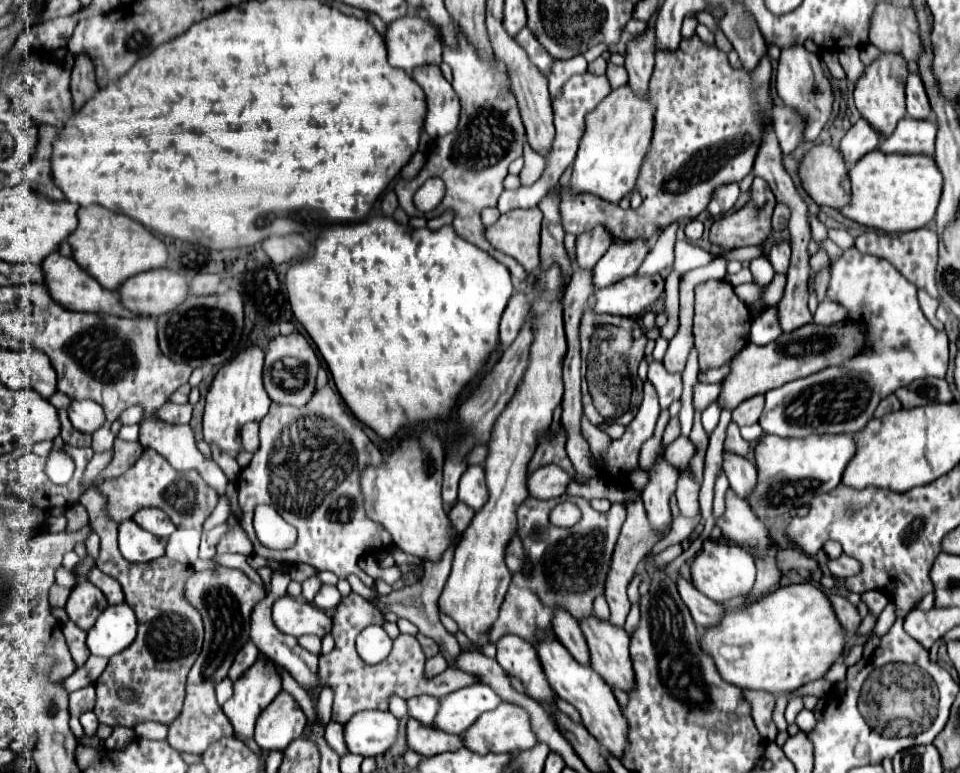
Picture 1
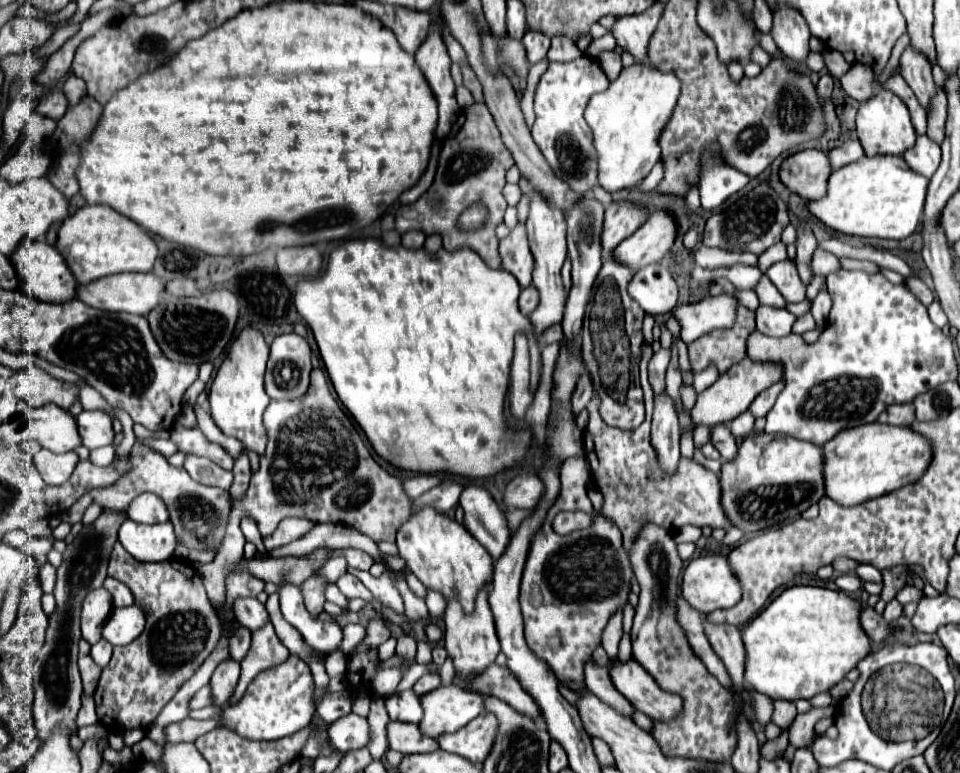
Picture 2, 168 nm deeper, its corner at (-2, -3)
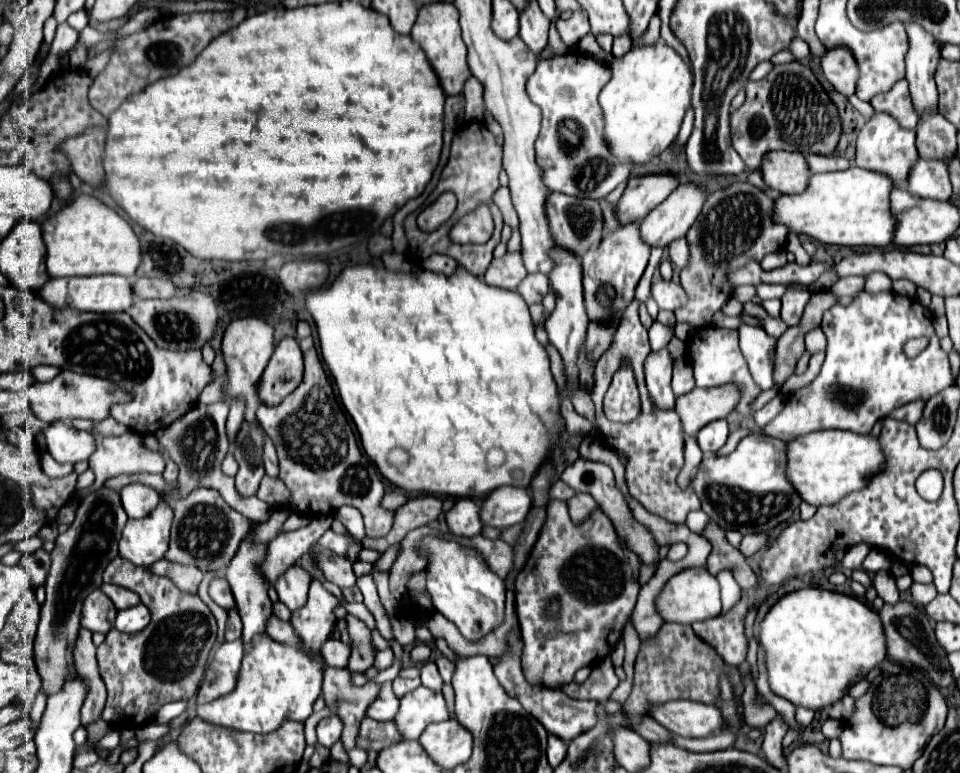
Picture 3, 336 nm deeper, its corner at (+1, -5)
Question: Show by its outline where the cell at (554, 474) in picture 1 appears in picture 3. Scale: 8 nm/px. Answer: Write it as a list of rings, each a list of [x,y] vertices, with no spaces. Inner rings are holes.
[[[517,486],[495,488],[483,502],[483,522],[495,528],[509,528],[521,524],[531,508],[531,496]]]

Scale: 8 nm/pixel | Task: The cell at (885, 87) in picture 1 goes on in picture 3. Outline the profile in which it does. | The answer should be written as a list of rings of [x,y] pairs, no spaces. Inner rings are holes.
[[[875,112],[873,118],[865,122],[865,126],[859,130],[857,136],[857,152],[855,152],[855,164],[861,168],[885,172],[891,176],[895,186],[903,186],[907,180],[907,174],[911,166],[917,160],[917,148],[915,148],[915,132],[903,130],[897,120],[887,112]]]

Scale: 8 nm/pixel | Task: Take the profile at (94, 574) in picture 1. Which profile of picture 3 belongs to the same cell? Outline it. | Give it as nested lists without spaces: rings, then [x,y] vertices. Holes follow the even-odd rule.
[[[103,584],[101,590],[113,600],[117,610],[125,610],[125,608],[131,608],[131,606],[141,602],[135,592],[127,590],[127,588],[121,588],[121,586],[115,586],[115,584]]]

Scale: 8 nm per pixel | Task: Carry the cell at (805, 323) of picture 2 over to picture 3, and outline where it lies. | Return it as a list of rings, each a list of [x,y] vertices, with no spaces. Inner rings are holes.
[[[815,328],[815,330],[805,334],[805,346],[809,348],[811,354],[815,354],[819,350],[825,350],[825,344],[827,344],[827,340],[825,340],[825,334],[821,332],[821,328]]]

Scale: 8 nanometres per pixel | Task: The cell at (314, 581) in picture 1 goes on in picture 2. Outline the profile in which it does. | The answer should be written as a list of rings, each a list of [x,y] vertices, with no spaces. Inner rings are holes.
[[[330,584],[330,586],[326,588],[326,600],[330,600],[330,602],[342,606],[342,610],[348,612],[348,598],[346,598],[334,584]]]

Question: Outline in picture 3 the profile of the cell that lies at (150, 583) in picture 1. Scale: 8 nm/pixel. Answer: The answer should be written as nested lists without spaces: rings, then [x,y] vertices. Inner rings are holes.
[[[121,556],[109,562],[103,582],[133,590],[151,612],[151,622],[141,632],[119,634],[111,630],[97,648],[101,678],[107,686],[107,704],[101,718],[115,730],[139,728],[153,720],[163,704],[197,694],[209,654],[215,646],[217,624],[199,596],[175,588],[173,580],[155,576],[149,568],[135,568],[135,564]]]

